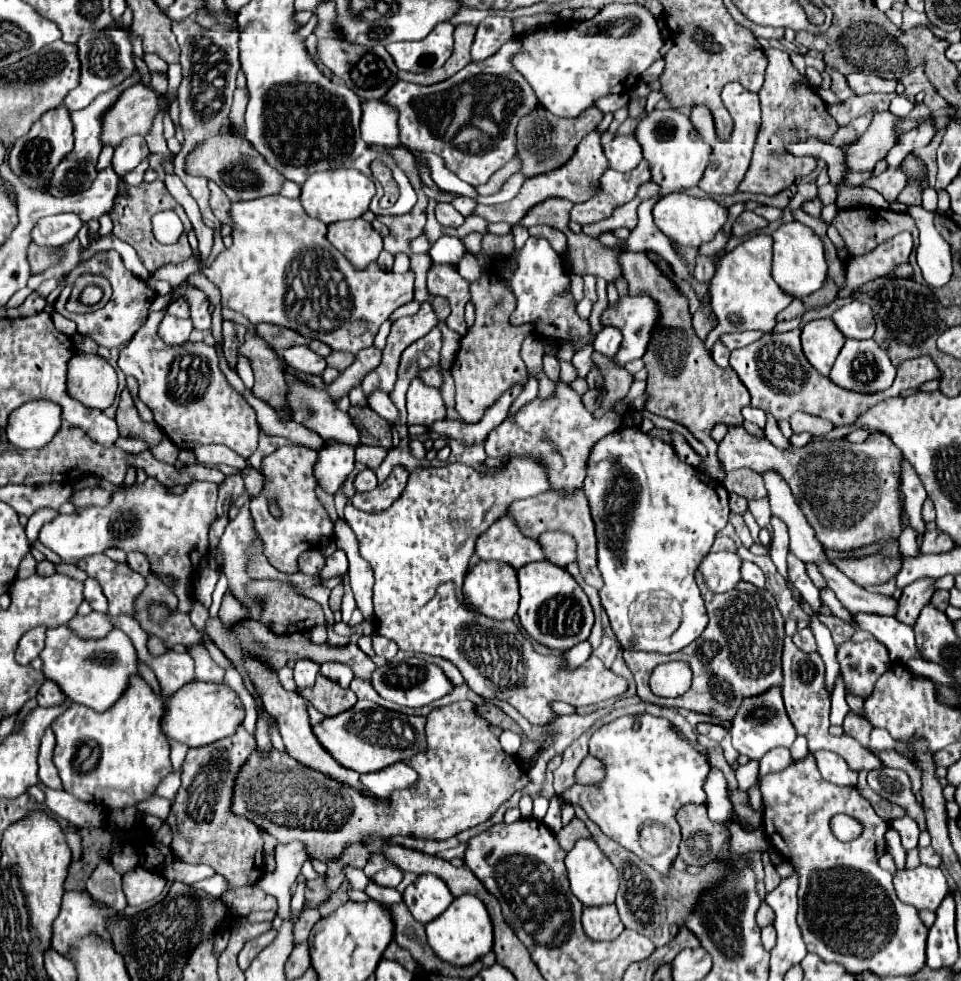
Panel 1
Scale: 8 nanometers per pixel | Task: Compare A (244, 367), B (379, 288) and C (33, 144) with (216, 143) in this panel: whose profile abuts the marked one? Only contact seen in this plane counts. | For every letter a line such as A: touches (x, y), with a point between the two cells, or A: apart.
A: apart
B: touches (255, 198)
C: apart

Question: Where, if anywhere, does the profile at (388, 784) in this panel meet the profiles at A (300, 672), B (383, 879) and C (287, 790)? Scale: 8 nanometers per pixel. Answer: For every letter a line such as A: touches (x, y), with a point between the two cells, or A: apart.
A: apart
B: apart
C: touches (413, 785)

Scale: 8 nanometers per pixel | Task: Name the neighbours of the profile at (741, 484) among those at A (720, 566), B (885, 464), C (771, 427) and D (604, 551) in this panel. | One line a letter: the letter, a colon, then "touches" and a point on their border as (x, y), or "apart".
A: apart
B: touches (746, 467)
C: apart
D: touches (724, 487)

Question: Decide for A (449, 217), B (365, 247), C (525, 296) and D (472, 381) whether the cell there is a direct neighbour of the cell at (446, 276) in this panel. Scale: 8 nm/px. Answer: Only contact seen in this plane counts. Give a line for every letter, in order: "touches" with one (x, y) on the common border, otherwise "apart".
A: apart
B: apart
C: apart
D: touches (469, 291)

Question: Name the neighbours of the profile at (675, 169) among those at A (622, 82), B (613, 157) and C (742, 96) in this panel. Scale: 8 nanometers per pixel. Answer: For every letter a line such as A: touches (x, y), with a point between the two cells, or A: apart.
A: apart
B: touches (639, 144)
C: touches (706, 143)

